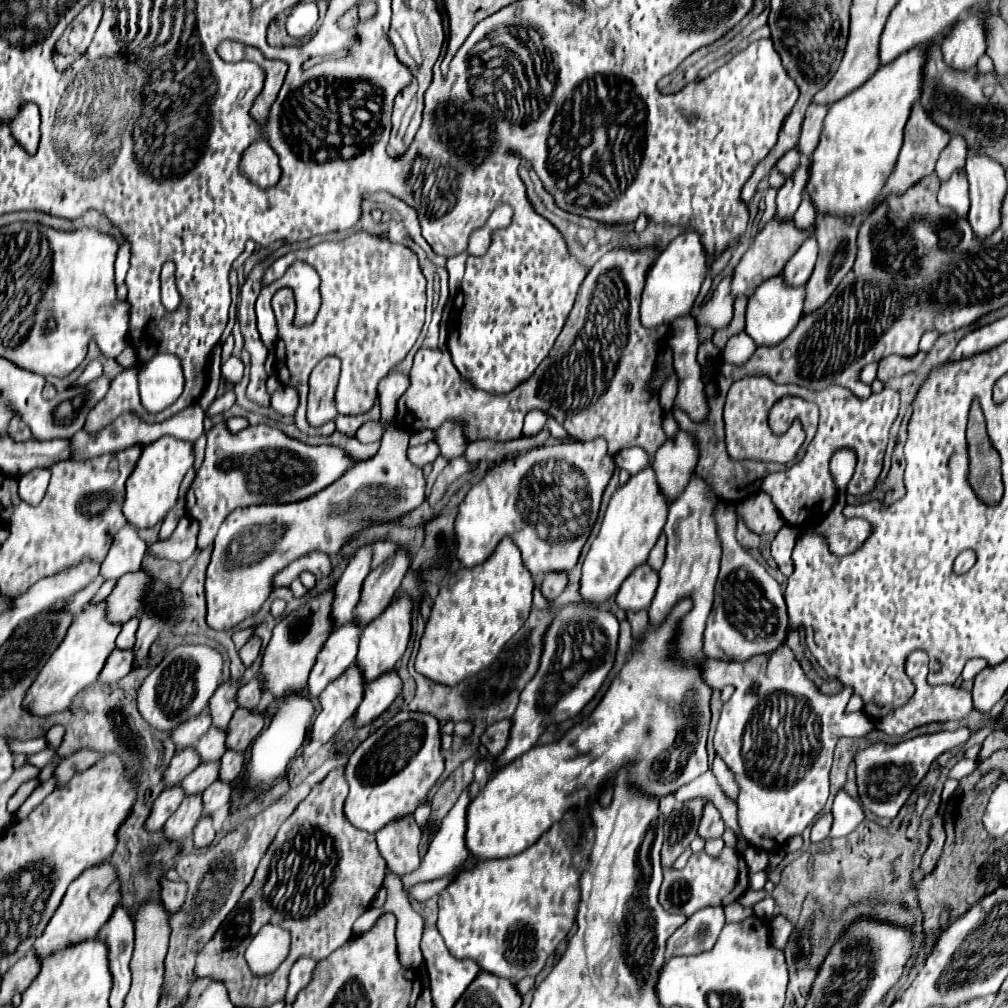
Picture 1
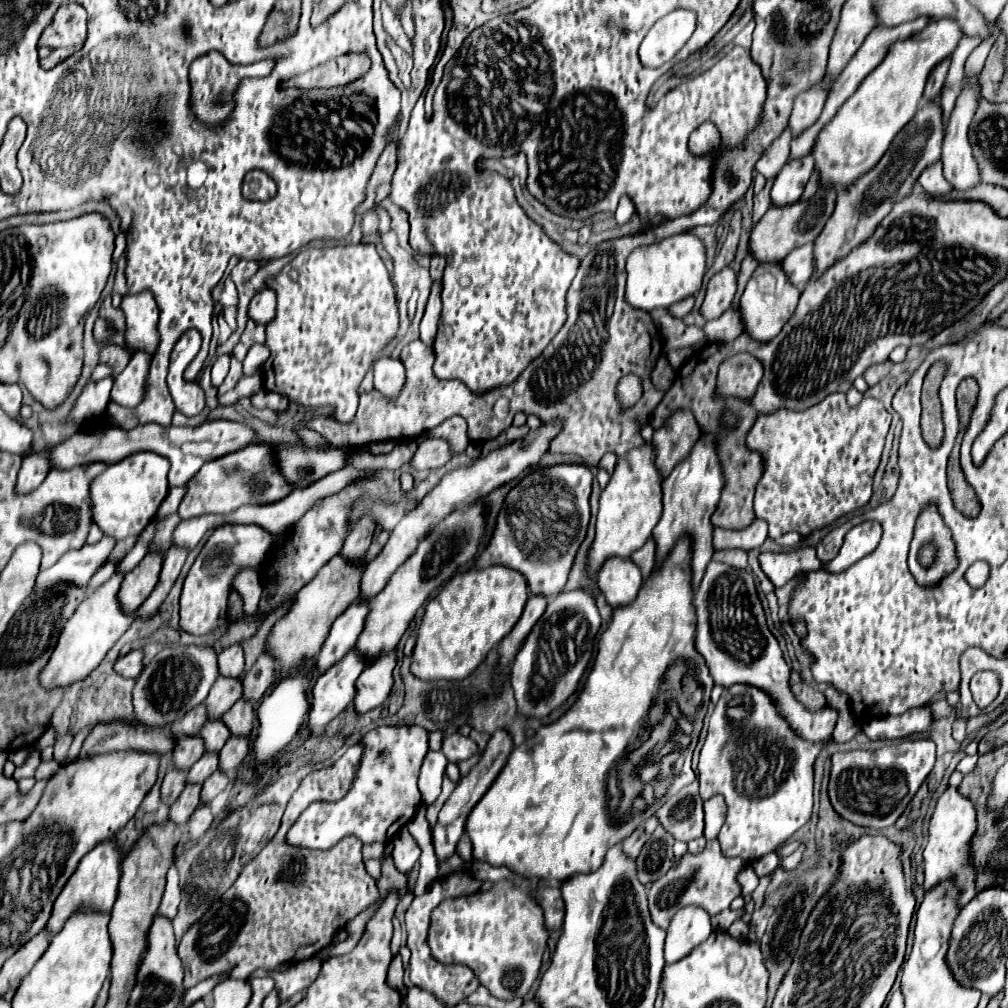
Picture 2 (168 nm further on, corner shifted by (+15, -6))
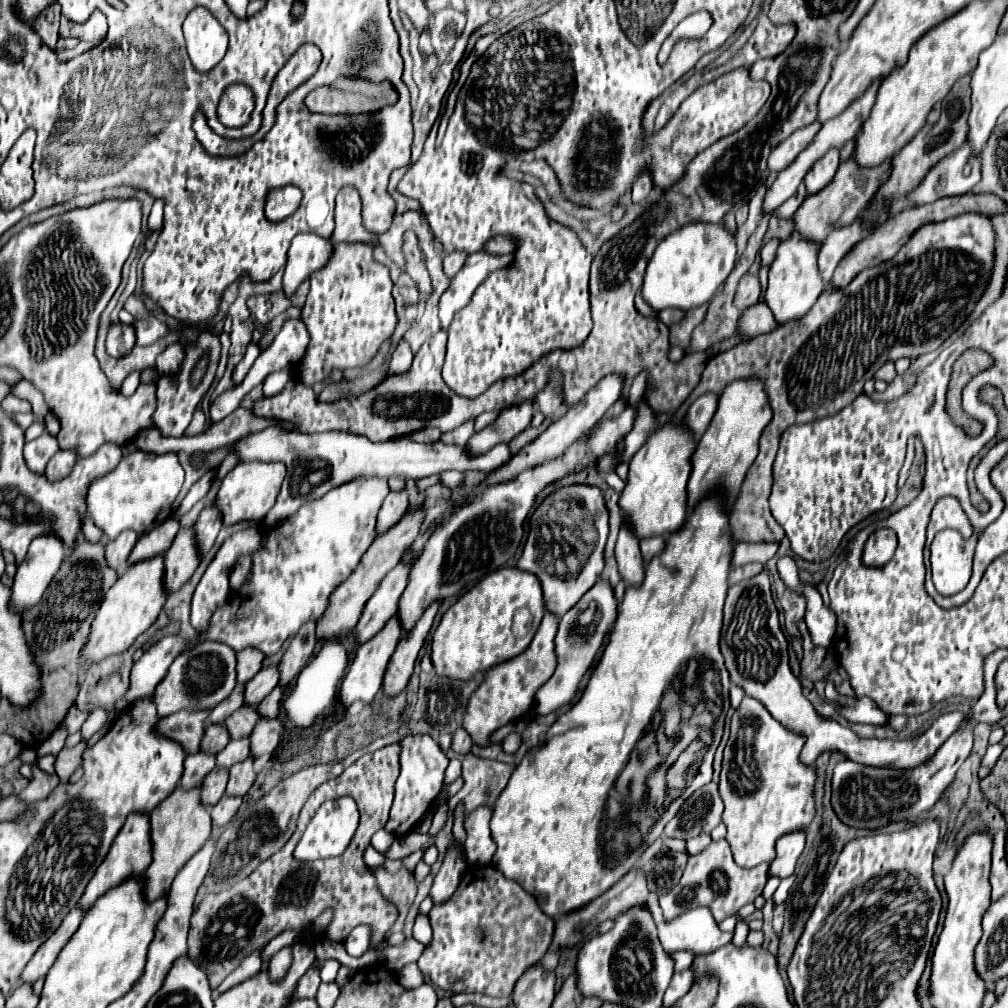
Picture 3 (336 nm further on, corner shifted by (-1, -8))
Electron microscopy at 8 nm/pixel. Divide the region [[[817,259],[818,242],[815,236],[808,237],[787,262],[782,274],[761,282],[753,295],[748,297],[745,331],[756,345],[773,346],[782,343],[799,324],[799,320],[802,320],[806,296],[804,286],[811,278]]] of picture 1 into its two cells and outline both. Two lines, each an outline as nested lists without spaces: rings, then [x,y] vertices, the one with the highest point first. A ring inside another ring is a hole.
[[[815,236],[808,237],[783,268],[786,283],[790,286],[805,286],[818,259],[818,242]]]
[[[782,274],[761,282],[753,295],[748,297],[745,326],[747,336],[758,346],[782,343],[799,324],[799,320],[802,320],[805,296],[806,287],[788,285]]]

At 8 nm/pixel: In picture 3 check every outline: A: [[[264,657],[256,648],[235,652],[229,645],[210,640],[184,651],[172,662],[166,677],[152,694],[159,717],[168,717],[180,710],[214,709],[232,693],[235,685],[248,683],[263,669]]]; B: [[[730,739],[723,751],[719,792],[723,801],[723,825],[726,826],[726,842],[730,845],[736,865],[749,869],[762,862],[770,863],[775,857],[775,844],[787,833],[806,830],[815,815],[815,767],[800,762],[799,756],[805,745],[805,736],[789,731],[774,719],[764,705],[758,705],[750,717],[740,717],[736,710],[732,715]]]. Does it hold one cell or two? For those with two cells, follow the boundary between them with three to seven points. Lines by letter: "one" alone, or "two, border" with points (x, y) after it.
A: two, border (235, 652), (235, 671), (238, 682)
B: one

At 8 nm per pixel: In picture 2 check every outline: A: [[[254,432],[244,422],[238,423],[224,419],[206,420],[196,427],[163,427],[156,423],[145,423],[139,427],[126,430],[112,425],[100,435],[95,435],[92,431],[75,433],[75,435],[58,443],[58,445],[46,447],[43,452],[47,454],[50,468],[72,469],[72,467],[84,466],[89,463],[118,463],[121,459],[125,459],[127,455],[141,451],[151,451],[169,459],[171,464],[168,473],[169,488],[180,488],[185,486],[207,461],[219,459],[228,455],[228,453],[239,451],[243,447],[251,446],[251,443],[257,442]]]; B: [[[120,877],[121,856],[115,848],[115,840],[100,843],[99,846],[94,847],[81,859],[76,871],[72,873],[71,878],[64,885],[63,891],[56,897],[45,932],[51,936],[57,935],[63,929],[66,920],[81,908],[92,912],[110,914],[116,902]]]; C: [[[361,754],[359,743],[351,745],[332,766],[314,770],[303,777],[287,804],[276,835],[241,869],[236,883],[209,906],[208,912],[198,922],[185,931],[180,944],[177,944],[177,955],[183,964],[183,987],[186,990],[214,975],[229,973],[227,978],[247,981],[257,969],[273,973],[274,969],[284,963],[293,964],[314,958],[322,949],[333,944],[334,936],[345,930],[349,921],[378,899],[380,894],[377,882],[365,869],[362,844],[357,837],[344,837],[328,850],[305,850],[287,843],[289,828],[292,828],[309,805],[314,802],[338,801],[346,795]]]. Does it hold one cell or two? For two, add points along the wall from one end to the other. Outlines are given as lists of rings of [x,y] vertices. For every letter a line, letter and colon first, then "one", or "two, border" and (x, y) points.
A: one
B: one
C: one

